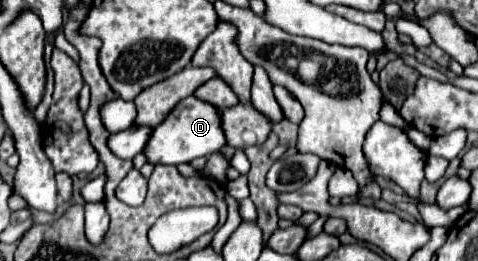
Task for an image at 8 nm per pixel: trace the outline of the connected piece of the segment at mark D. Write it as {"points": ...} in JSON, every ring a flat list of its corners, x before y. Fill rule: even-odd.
{"points":[[188,96,182,100,166,120,154,128,150,136,150,144,146,144,146,156,152,164,182,164,192,162,196,156,210,156,220,152,226,146,226,136,222,130,222,112,196,96]]}

